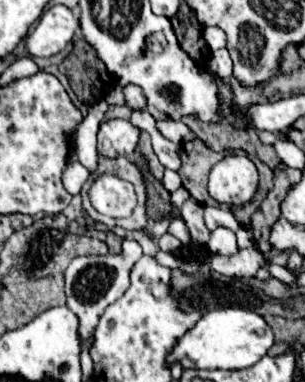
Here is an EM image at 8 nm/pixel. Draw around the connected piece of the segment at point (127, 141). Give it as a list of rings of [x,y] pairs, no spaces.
[[[108,120],[98,130],[98,152],[106,158],[130,156],[138,144],[140,130],[128,120]]]

